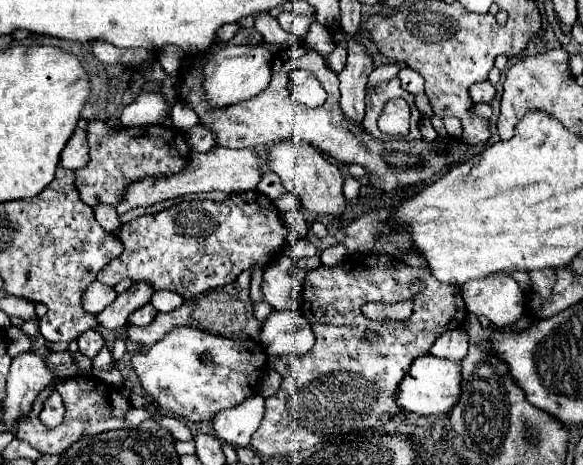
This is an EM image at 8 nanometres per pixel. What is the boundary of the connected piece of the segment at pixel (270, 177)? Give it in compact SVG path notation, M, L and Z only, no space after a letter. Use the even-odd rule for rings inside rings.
M264 172L256 188L258 188L260 192L264 192L270 200L278 200L278 198L284 194L282 180L280 180L274 172Z

